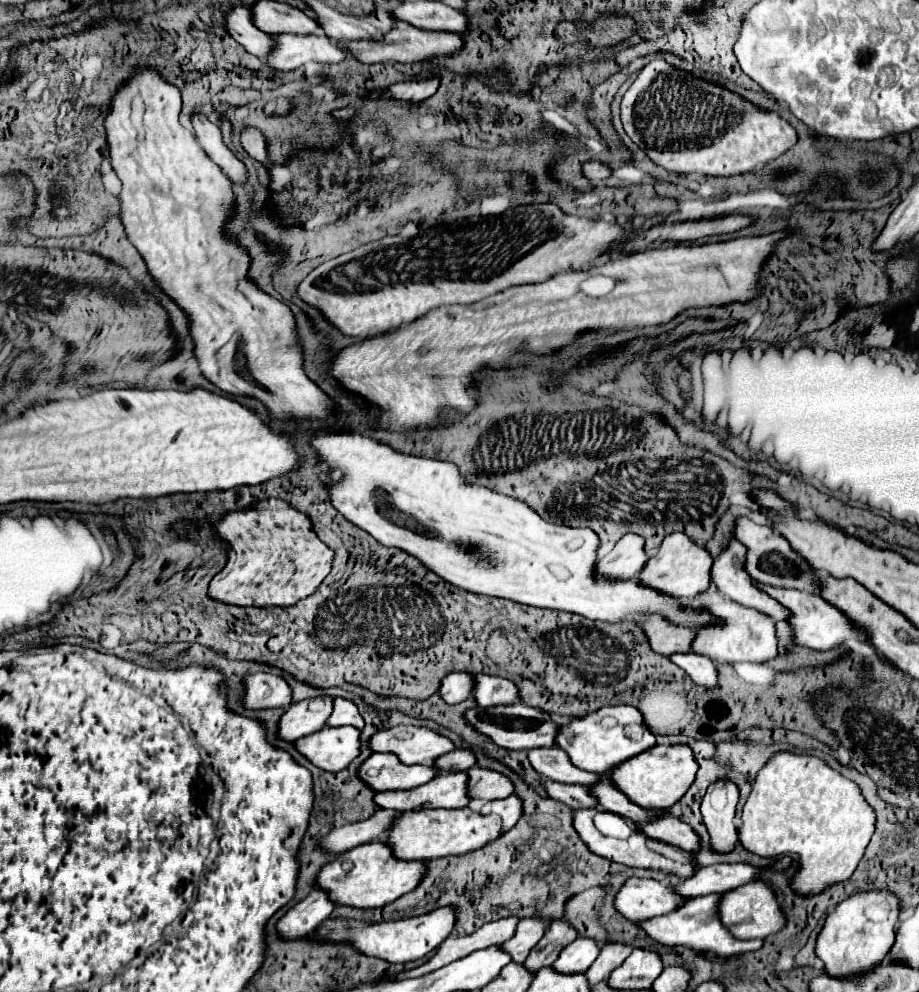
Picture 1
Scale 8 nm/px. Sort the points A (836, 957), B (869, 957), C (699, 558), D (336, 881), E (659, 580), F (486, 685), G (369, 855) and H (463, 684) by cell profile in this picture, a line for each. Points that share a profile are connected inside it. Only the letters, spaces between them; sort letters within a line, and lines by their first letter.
A B
C E
D G
F
H

